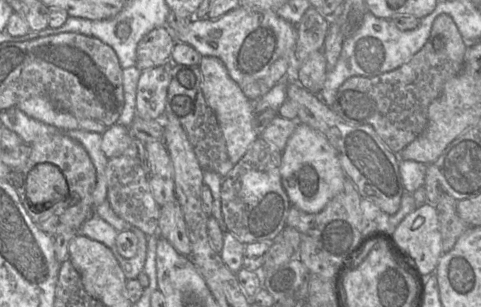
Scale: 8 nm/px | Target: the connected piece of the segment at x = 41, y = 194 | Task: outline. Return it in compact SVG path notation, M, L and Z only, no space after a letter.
M50 163L37 164L26 176L26 195L34 204L64 200L68 186L61 171Z

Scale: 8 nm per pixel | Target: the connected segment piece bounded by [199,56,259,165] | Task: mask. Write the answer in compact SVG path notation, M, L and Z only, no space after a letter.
M201 56L199 67L202 73L202 91L206 102L216 114L218 123L226 141L229 160L234 165L259 136L253 129L256 116L254 101L248 99L239 84L229 75L224 63L215 56Z

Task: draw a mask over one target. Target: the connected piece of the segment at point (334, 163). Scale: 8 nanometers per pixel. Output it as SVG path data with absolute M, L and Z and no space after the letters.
M299 122L282 151L282 185L292 205L307 213L318 213L342 191L346 175L335 149L328 139Z

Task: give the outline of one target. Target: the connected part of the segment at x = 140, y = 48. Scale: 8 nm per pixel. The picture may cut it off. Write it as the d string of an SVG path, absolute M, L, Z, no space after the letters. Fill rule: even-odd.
M167 26L151 30L137 45L135 66L142 71L172 60L169 58L175 43L174 34Z

